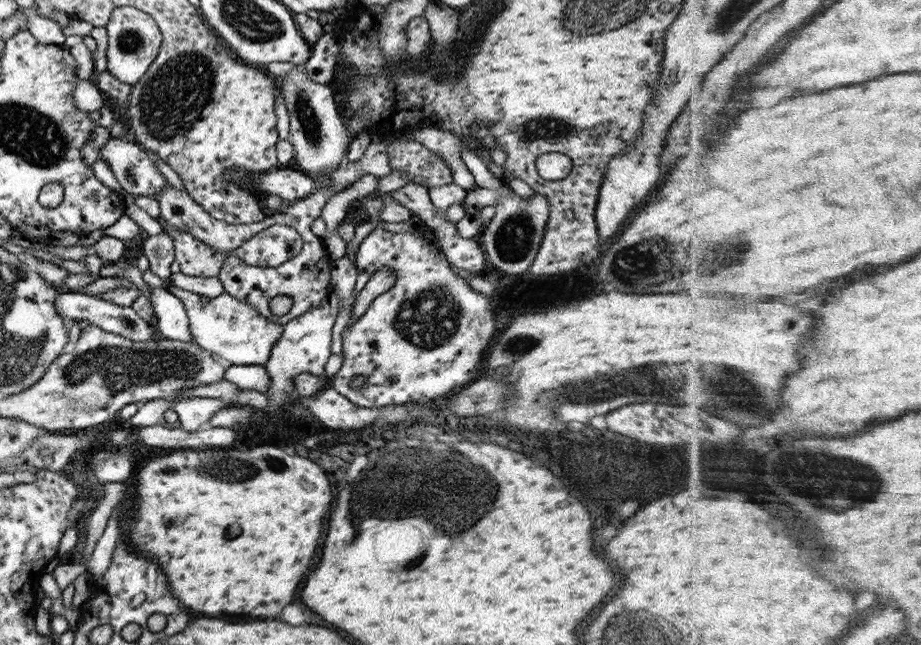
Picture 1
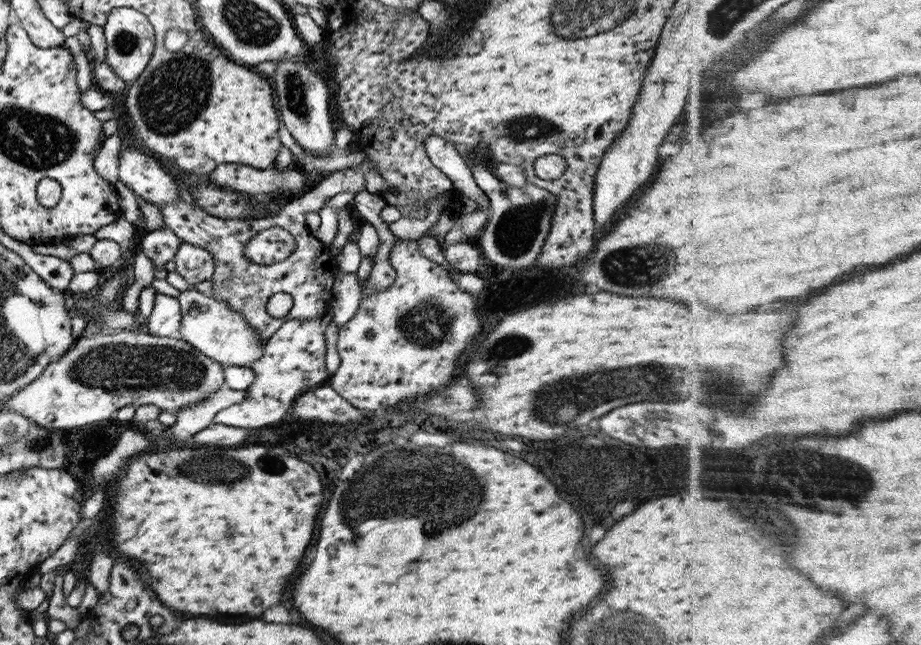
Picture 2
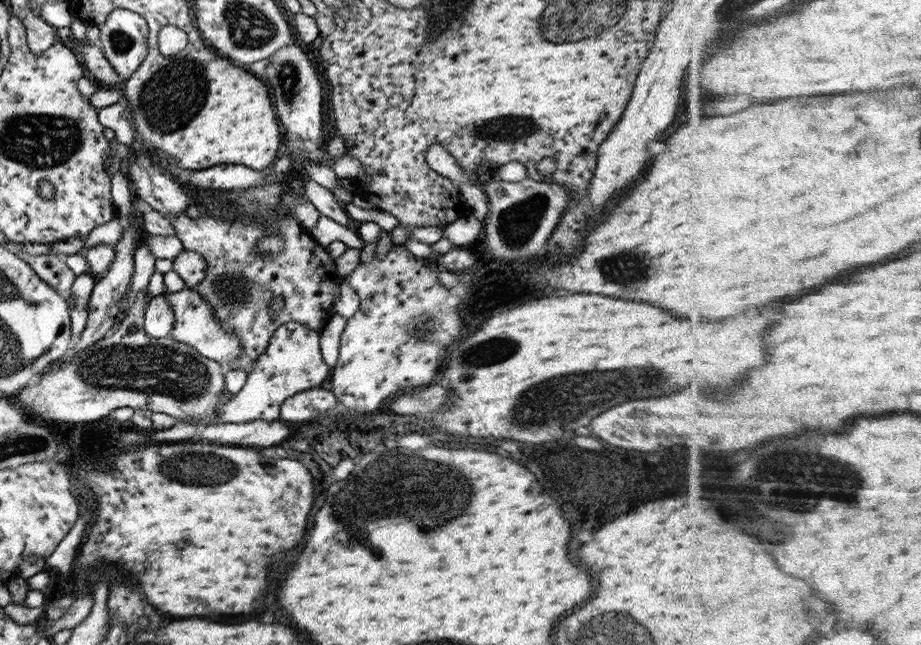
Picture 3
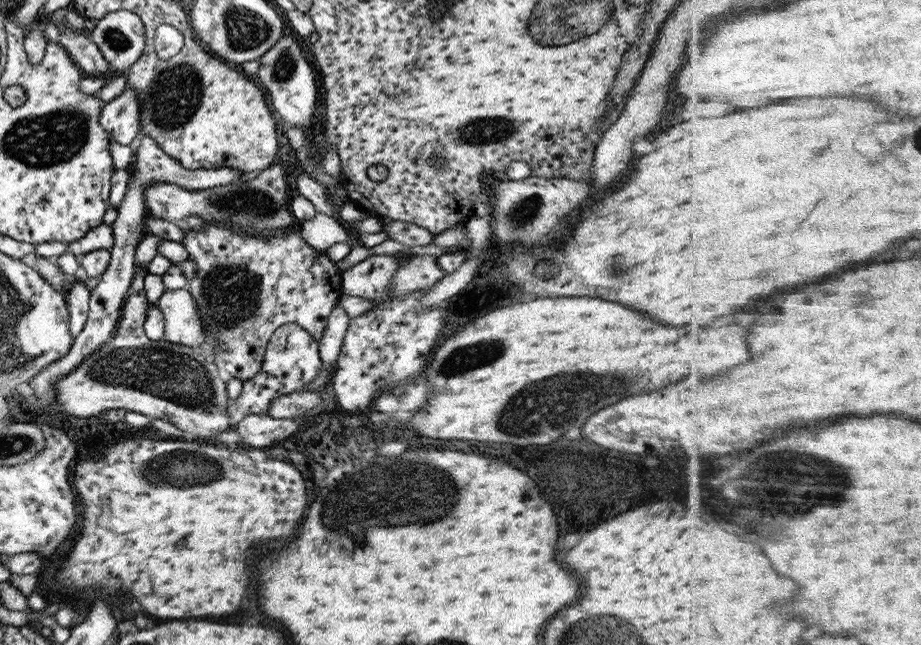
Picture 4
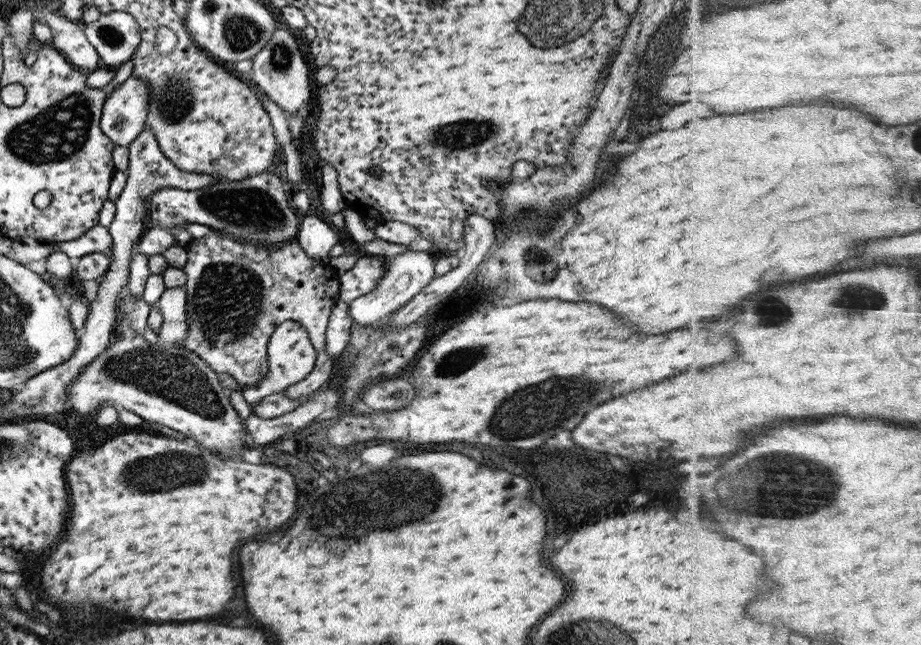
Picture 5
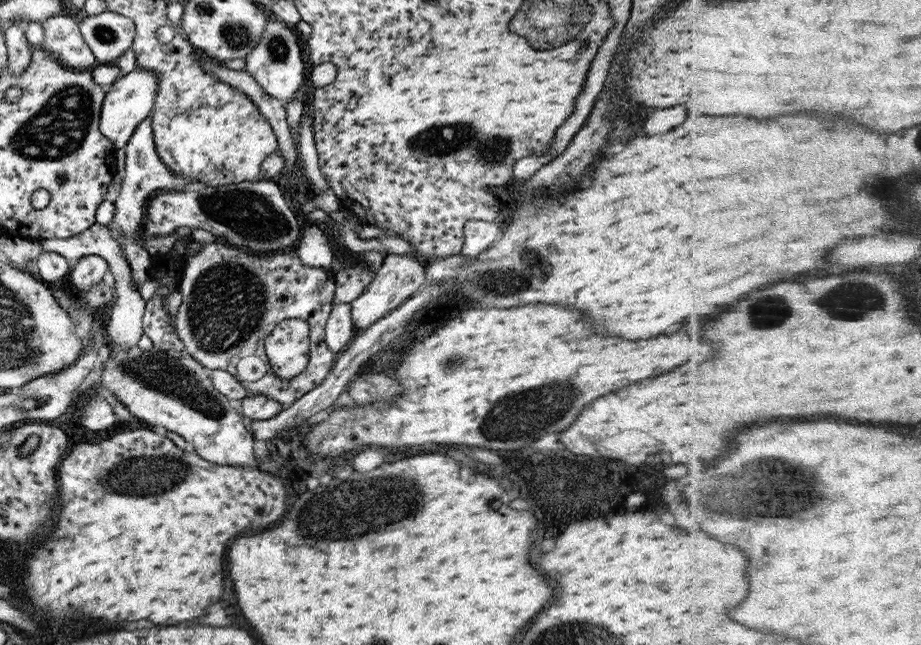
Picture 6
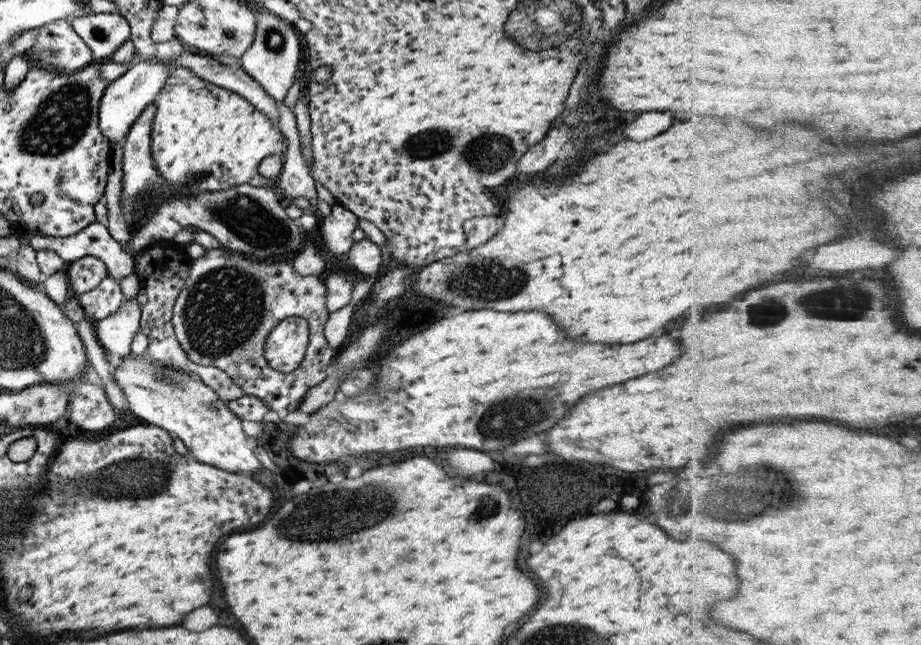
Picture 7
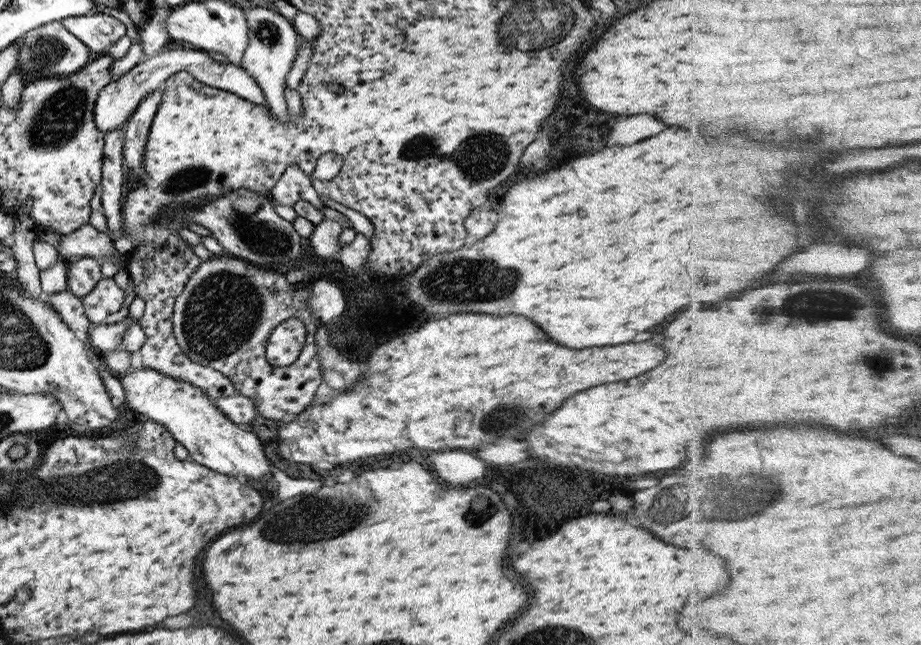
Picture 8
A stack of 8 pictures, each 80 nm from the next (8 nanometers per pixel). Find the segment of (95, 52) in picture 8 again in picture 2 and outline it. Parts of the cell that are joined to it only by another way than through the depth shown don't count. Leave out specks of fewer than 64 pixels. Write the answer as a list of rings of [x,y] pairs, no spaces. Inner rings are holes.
[[[119,7],[109,11],[102,28],[106,40],[105,64],[125,84],[132,84],[145,69],[147,61],[151,59],[154,47],[154,32],[151,23],[142,12],[134,8]]]

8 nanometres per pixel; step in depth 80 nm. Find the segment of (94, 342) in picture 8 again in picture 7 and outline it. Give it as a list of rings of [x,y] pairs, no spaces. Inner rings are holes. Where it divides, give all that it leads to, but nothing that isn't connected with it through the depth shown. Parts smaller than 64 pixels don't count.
[[[123,297],[113,314],[93,322],[93,334],[106,355],[117,354],[123,357],[130,352],[135,333],[141,330],[140,315],[140,304],[136,297]]]

